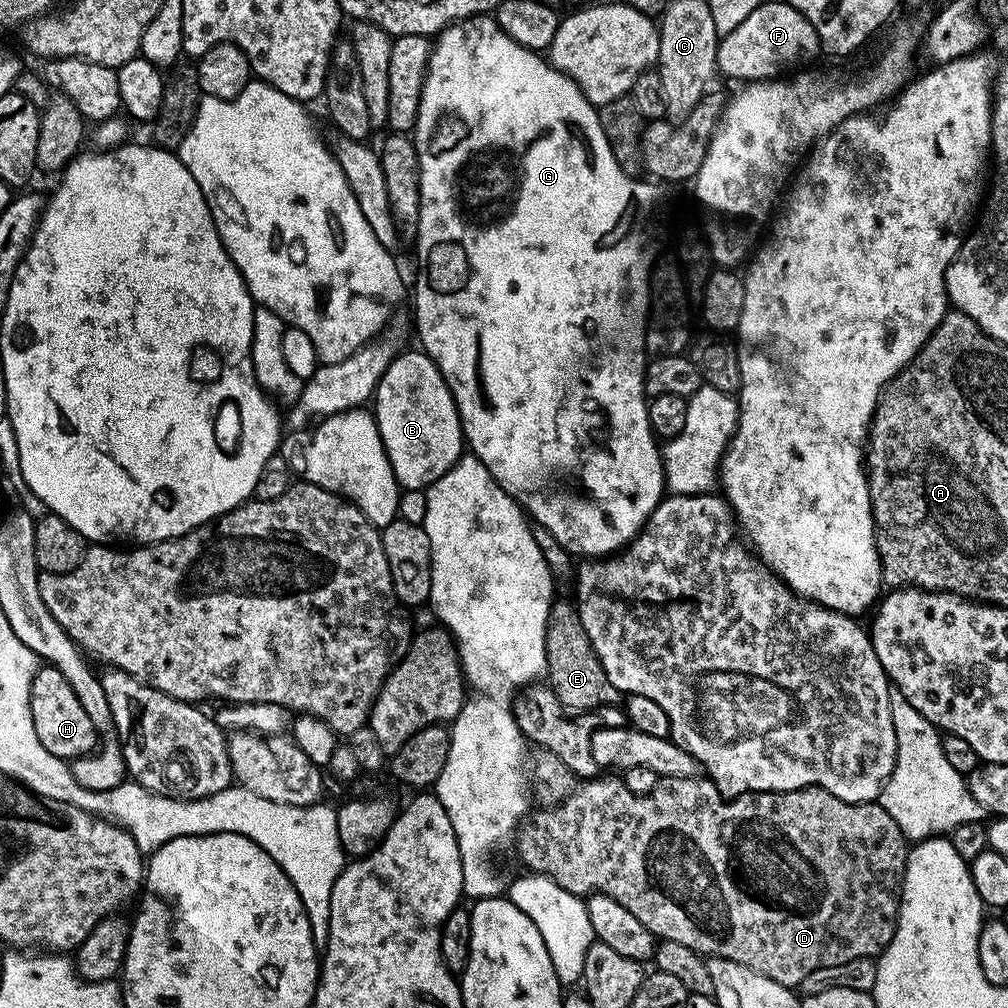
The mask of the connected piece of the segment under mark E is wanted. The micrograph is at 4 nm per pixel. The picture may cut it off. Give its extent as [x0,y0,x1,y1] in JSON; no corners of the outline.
[546,598,622,714]

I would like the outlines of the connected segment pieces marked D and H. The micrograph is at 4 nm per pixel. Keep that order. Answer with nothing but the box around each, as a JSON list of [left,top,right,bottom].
[[514,774,910,989],[30,666,97,762]]

